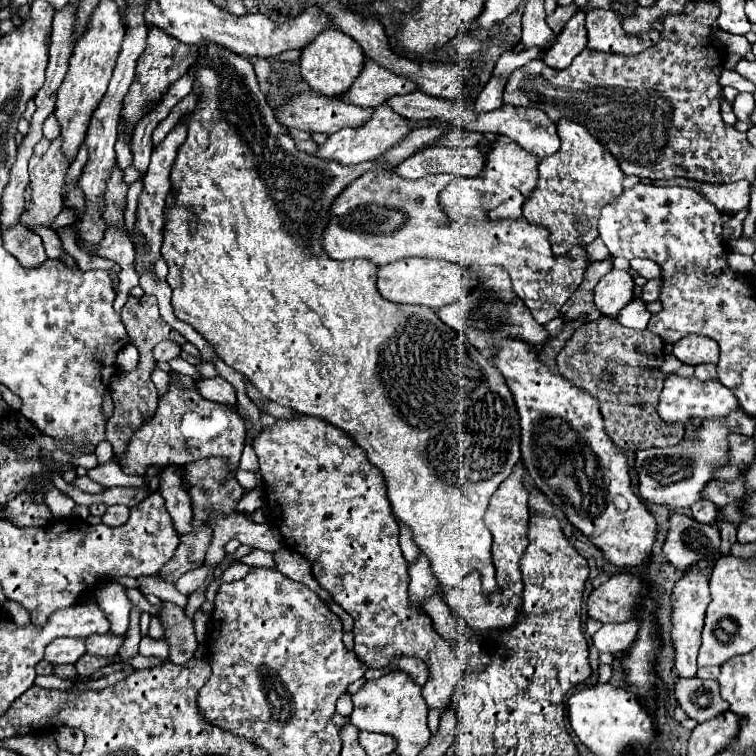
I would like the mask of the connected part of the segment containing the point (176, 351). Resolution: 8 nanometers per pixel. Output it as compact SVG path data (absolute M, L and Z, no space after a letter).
M163 340L153 348L153 356L157 362L169 362L181 354L181 346L173 340Z

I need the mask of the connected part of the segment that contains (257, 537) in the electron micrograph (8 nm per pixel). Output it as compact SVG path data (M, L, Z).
M233 512L231 516L215 516L215 524L211 524L211 530L213 530L213 540L207 554L207 560L211 564L219 564L225 560L223 548L233 538L265 552L277 552L283 546L283 538L277 528L273 528L267 522L255 524L247 520L245 514L237 512Z

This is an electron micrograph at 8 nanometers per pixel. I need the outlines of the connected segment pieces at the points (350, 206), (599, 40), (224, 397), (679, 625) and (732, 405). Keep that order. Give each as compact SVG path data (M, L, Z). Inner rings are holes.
M387 170L365 172L357 180L347 186L331 206L331 222L323 232L323 248L335 260L347 258L367 258L375 264L383 266L409 256L425 256L425 258L443 258L449 262L459 262L467 266L483 266L497 264L509 272L511 290L523 300L529 308L531 316L539 324L547 324L555 316L559 316L561 306L571 298L571 294L583 282L583 274L591 264L591 258L585 248L571 248L567 256L553 256L551 244L547 240L549 232L541 224L531 224L525 218L519 220L459 220L451 222L439 204L439 192L453 180L451 174L433 174L423 176L419 180L403 180L399 174L391 174Z
M591 8L587 12L587 32L589 32L589 48L599 52L613 52L623 56L639 54L651 46L655 46L661 38L657 30L645 32L641 36L627 36L623 32L623 16L611 10Z
M221 376L217 378L205 378L197 382L199 392L203 394L203 398L207 400L215 400L215 402L223 402L227 406L235 406L237 398L235 398L235 388Z
M703 562L699 566L695 566L691 572L687 570L683 578L677 580L675 590L673 590L673 630L671 630L671 638L673 638L673 646L675 646L675 668L677 668L677 676L679 678L691 678L697 674L697 652L701 646L701 630L703 630L703 618L705 618L705 610L707 604L711 600L709 594L709 572L705 572L709 568L703 568Z
M671 374L665 380L665 388L661 392L661 400L659 400L659 406L657 406L659 416L665 422L681 422L685 426L685 436L693 436L695 430L697 430L697 426L691 424L691 416L699 416L701 420L711 418L711 416L723 418L737 408L739 408L739 404L735 400L735 396L721 382L717 382L717 380L699 382L695 378L681 378L677 374Z

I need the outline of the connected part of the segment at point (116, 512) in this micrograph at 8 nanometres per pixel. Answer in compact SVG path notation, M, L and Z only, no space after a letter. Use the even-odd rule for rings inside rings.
M109 506L107 512L103 514L103 524L107 526L121 526L129 518L129 508L127 506Z

